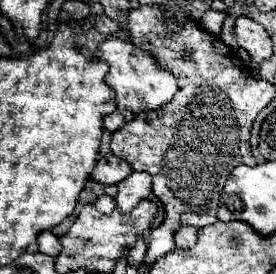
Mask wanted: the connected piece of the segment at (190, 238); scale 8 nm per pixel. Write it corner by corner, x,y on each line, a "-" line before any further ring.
181,226
177,232
175,232
175,244
181,246
181,248
189,248
197,242
197,228
193,226

